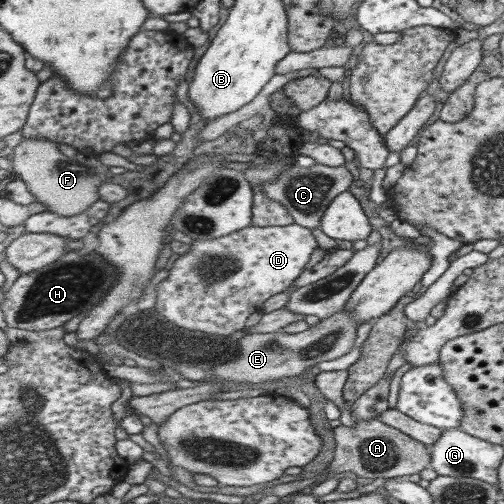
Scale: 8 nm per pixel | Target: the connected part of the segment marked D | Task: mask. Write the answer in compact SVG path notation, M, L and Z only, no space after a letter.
M296 223L283 227L252 225L222 238L196 240L190 252L174 262L170 276L157 284L154 308L186 330L229 336L244 329L246 320L253 312L260 312L270 296L292 285L316 248L312 229Z

